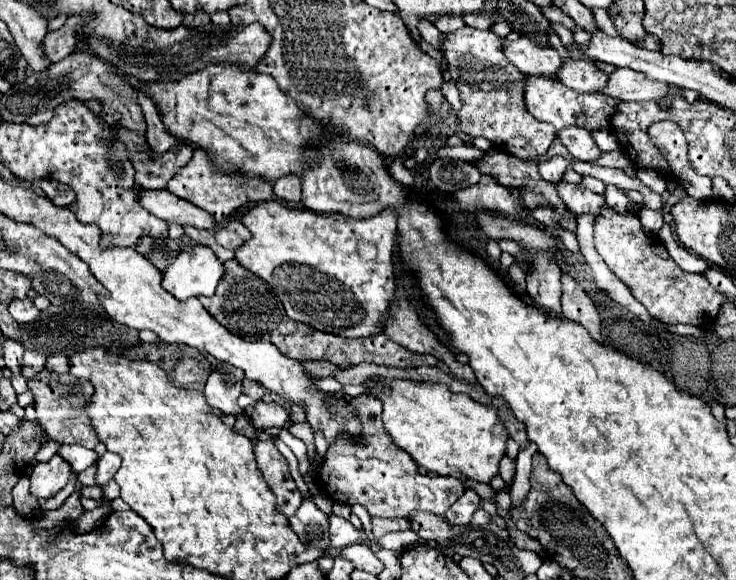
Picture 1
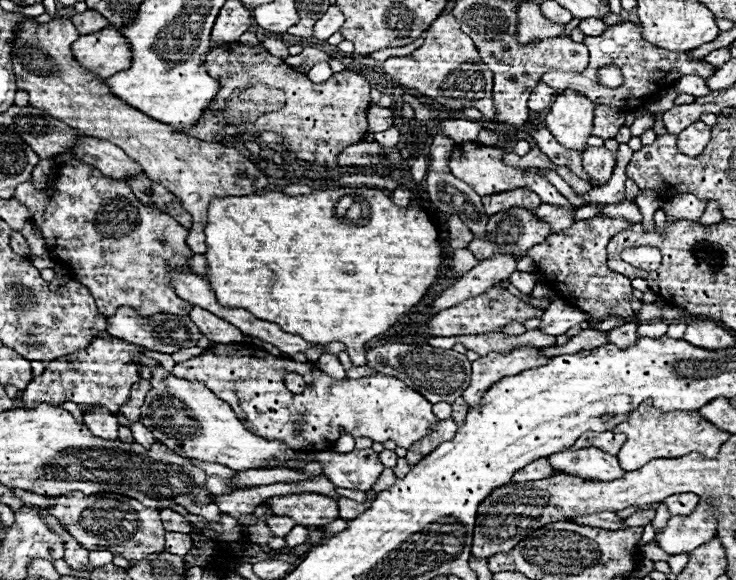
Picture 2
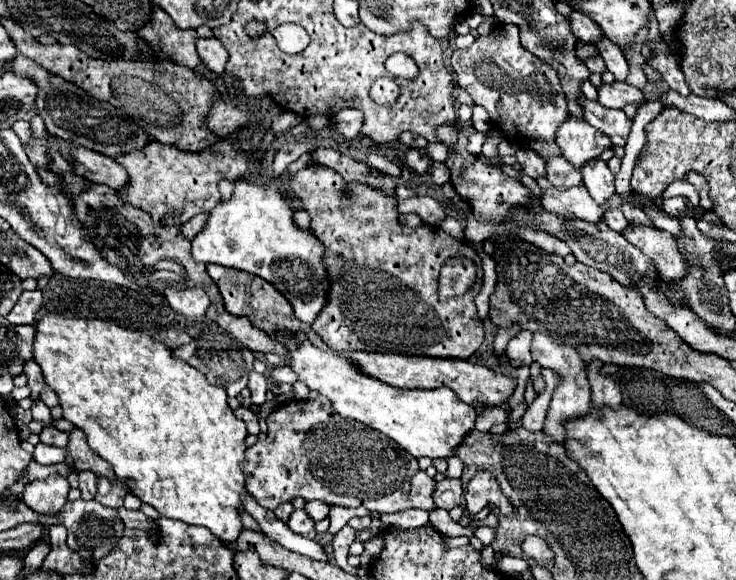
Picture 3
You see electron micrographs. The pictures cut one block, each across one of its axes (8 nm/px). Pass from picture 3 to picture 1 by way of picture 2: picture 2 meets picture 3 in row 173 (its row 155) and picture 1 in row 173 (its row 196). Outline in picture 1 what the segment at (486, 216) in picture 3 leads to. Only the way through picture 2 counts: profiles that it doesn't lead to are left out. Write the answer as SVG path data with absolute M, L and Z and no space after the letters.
M552 156L550 160L540 164L540 176L548 182L560 182L562 174L568 170L568 164L574 162L574 156Z

